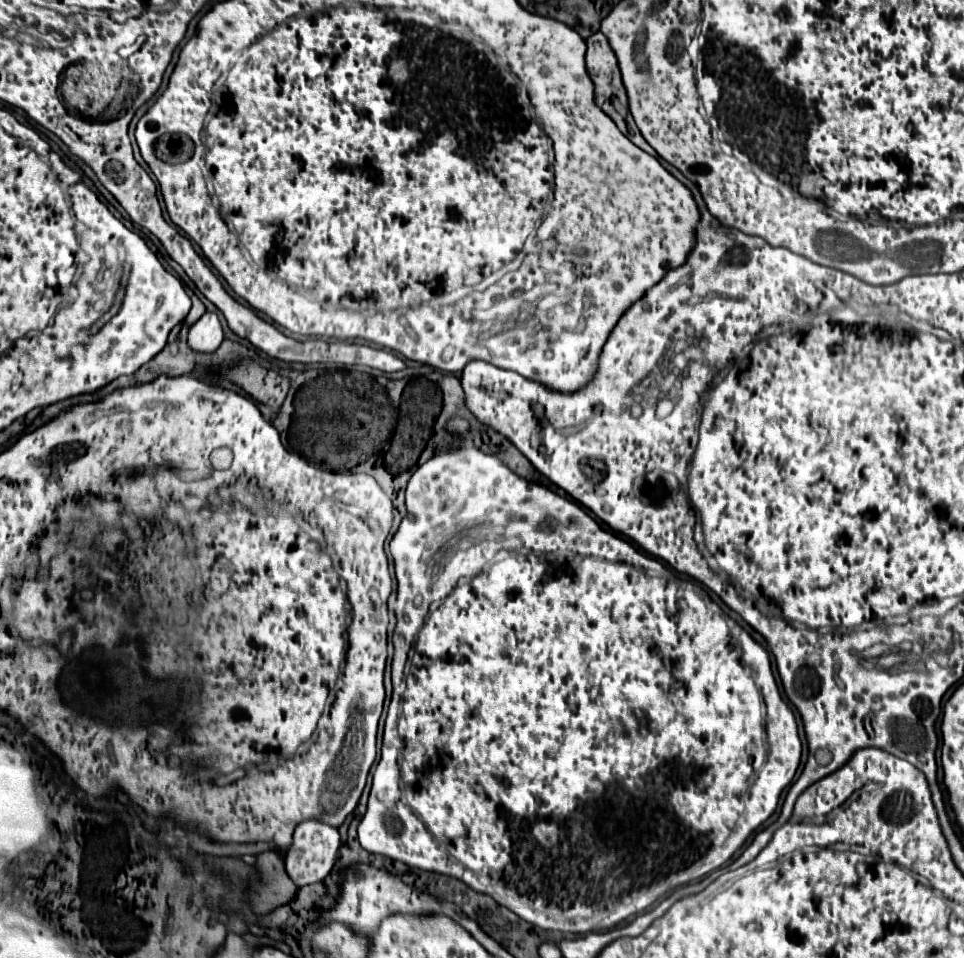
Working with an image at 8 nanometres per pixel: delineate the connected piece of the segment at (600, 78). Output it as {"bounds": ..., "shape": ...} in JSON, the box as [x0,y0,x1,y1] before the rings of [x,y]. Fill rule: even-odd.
{"bounds":[586,31,654,155],"shape":[[[598,31],[594,33],[592,37],[586,39],[586,45],[588,45],[588,51],[586,51],[586,69],[588,69],[588,75],[594,83],[594,101],[596,105],[618,125],[618,129],[638,147],[642,147],[646,153],[654,155],[654,149],[648,145],[648,141],[642,137],[640,129],[636,127],[634,119],[632,119],[632,113],[630,113],[630,107],[628,107],[628,95],[626,95],[626,89],[624,89],[624,83],[622,83],[622,75],[620,75],[620,69],[618,69],[618,61],[616,61],[616,55],[614,51],[610,49],[608,45],[608,39]]]}

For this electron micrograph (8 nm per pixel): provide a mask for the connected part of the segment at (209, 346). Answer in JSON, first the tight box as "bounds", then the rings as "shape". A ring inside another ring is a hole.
{"bounds":[188,313,224,353],"shape":[[[204,313],[192,327],[190,327],[190,335],[188,335],[188,345],[194,351],[202,351],[202,353],[212,353],[220,347],[224,335],[222,335],[222,327],[218,321],[216,313]]]}

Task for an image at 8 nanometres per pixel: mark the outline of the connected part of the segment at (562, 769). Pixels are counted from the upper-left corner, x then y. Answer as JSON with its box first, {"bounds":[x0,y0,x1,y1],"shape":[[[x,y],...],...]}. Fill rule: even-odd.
{"bounds":[358,419,802,935],"shape":[[[450,419],[446,425],[446,446],[418,467],[408,481],[408,513],[390,541],[398,579],[398,623],[392,637],[393,693],[385,720],[380,763],[373,774],[366,813],[358,825],[358,841],[370,853],[456,877],[474,891],[490,895],[518,917],[524,915],[526,909],[534,909],[556,921],[582,921],[578,923],[582,927],[538,925],[543,930],[580,935],[609,930],[647,911],[666,891],[722,867],[748,835],[774,813],[782,789],[794,779],[800,765],[802,743],[798,725],[792,709],[780,697],[766,649],[719,609],[700,585],[674,577],[656,559],[644,555],[612,531],[602,529],[578,503],[560,497],[544,485],[524,481],[496,455],[478,451],[472,441],[467,442],[472,440],[469,428],[464,419]],[[431,605],[438,606],[431,611]],[[740,679],[748,679],[748,699],[744,699],[744,703],[736,703]],[[598,851],[616,855],[612,867],[616,873],[606,875],[606,871],[590,867],[590,859]]]}

